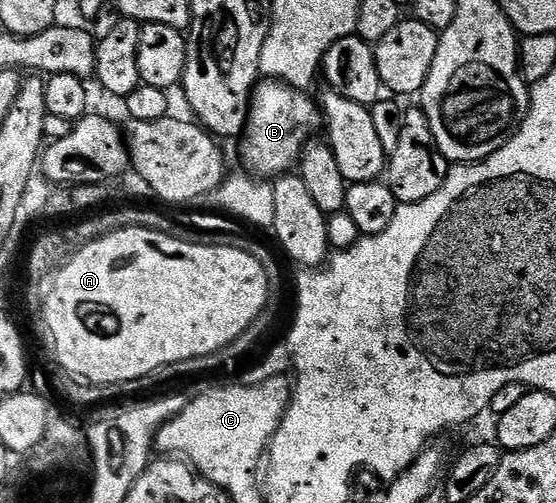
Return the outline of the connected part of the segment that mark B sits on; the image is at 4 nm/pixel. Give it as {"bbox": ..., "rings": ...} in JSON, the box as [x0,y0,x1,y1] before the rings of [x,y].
{"bbox":[239,79,324,179],"rings":[[[263,79],[256,84],[252,95],[245,128],[241,134],[243,142],[239,153],[250,172],[260,179],[271,179],[276,175],[287,175],[298,166],[311,137],[320,132],[324,124],[320,106],[311,97],[306,97],[302,88],[288,85],[278,79]]]}

